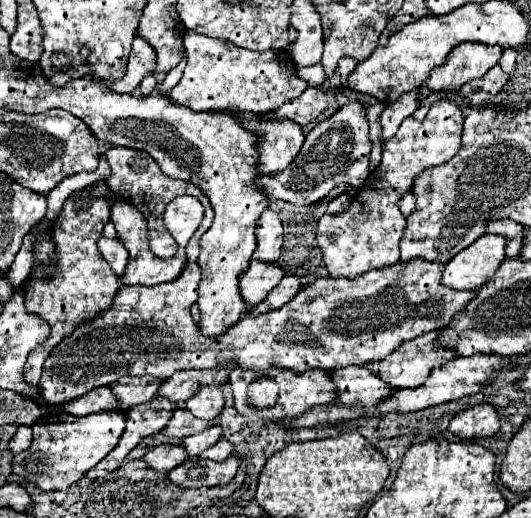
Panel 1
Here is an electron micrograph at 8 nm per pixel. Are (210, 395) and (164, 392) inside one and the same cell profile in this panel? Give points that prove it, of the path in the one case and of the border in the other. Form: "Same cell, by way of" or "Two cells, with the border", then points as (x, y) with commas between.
Two cells, with the border (183, 406), (192, 396), (194, 396), (194, 394), (196, 394), (196, 392), (198, 392), (199, 389), (201, 389), (202, 386), (220, 385)

